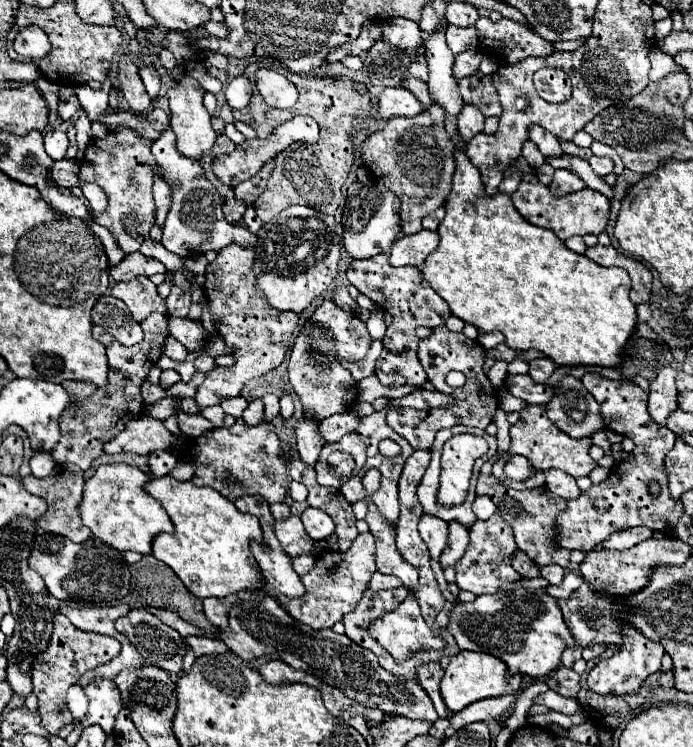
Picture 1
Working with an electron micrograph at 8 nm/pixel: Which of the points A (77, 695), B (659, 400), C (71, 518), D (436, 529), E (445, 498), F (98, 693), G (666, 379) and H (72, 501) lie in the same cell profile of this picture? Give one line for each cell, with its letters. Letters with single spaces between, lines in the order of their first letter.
A
B G
C H
D
E
F

